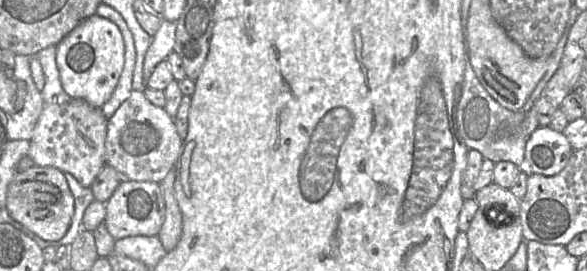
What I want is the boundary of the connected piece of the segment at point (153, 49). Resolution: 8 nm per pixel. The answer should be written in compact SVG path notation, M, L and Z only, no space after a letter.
M163 20L147 50L144 60L143 82L147 88L148 81L155 67L174 51L176 22Z

